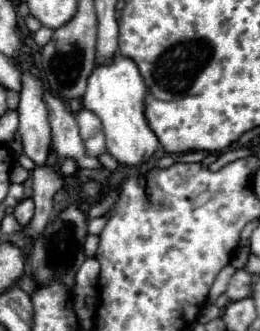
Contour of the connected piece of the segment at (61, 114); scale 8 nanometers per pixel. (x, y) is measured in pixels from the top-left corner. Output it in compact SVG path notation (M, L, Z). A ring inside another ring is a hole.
M45 93L45 103L49 109L49 121L51 121L51 129L53 129L53 151L55 151L57 159L59 161L73 159L77 163L77 167L83 167L83 169L101 167L97 157L87 155L85 143L79 137L77 119L75 119L75 115L71 115L67 105L51 93Z

